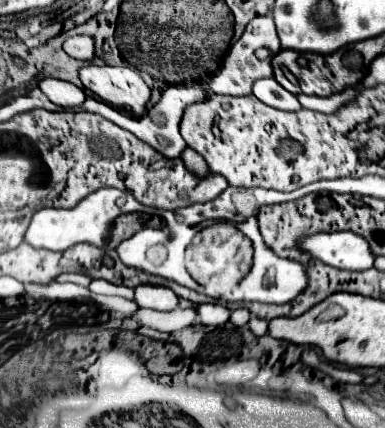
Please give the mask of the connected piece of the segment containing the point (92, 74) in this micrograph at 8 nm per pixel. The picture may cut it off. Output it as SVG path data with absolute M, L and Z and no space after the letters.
M85 65L79 69L79 79L85 89L93 91L105 103L115 105L121 111L127 107L133 117L141 117L145 113L151 93L139 71L129 67Z

